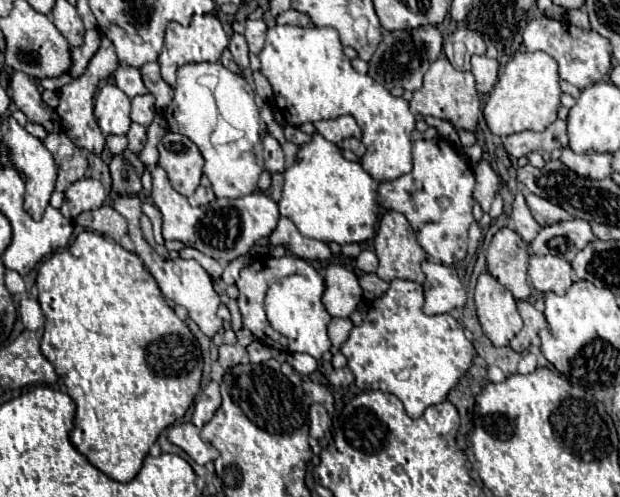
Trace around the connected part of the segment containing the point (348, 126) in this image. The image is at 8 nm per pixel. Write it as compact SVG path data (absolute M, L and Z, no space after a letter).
M343 115L337 119L329 119L329 121L317 121L315 129L317 129L317 133L321 133L327 141L331 141L335 145L341 145L341 141L347 137L361 139L361 129L351 115Z

